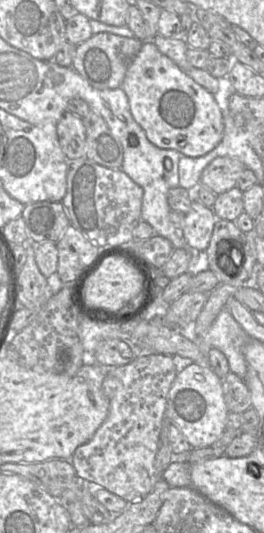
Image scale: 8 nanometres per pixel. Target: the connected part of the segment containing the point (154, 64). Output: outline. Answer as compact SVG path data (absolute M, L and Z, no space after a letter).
M152 41L143 42L120 88L128 98L132 117L156 147L176 150L184 156L196 158L209 153L222 140L223 115L213 94L162 54Z

